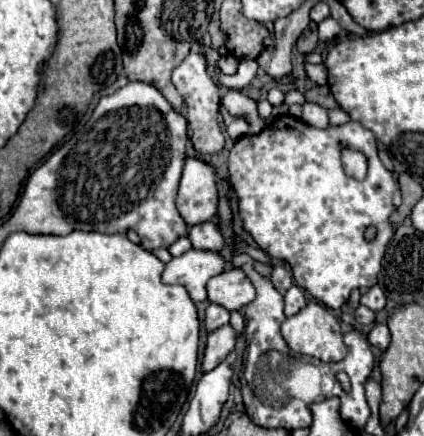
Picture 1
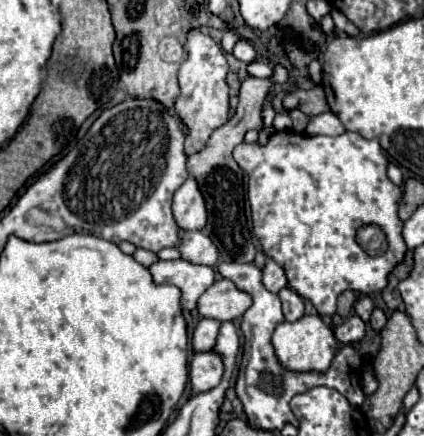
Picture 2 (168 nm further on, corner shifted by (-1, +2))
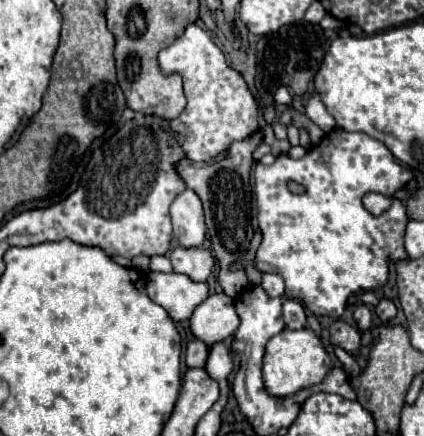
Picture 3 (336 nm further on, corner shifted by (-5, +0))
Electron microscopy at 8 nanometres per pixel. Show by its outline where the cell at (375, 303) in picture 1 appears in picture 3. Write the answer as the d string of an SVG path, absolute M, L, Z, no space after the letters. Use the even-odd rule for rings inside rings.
M356 305L354 307L354 321L360 331L366 331L372 325L372 311L366 305Z

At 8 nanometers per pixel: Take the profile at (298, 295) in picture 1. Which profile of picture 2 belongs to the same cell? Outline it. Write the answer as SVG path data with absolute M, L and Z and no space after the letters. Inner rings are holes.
M284 287L278 293L280 301L282 301L282 311L284 311L284 319L286 321L298 321L304 315L304 301L300 295L296 295L296 291L292 291L290 287Z

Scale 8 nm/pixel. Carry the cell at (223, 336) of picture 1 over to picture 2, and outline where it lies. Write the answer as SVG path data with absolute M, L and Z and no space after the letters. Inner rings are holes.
M208 351L204 355L194 355L190 363L190 385L192 385L190 395L194 397L198 393L214 389L220 383L222 373L224 373L222 359L214 351Z

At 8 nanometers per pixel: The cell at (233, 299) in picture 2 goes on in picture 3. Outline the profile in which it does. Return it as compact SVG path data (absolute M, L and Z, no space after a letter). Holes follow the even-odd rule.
M212 293L194 309L190 317L192 333L196 339L208 345L228 339L238 329L238 325L240 317L234 309L234 299L226 293Z

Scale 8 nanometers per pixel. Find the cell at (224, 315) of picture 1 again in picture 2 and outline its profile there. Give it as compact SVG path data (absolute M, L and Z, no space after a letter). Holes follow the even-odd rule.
M200 319L198 327L192 333L194 353L210 351L214 347L214 343L216 343L218 329L220 329L220 323L216 323L216 319Z

